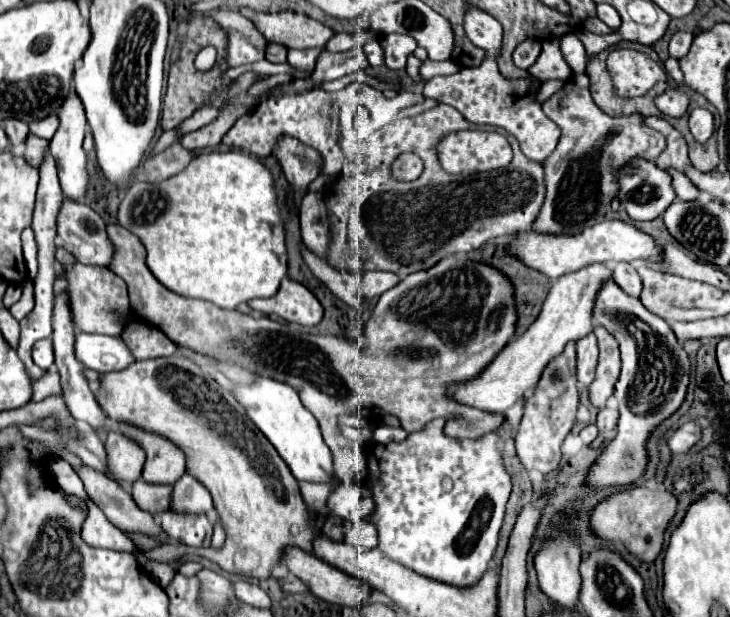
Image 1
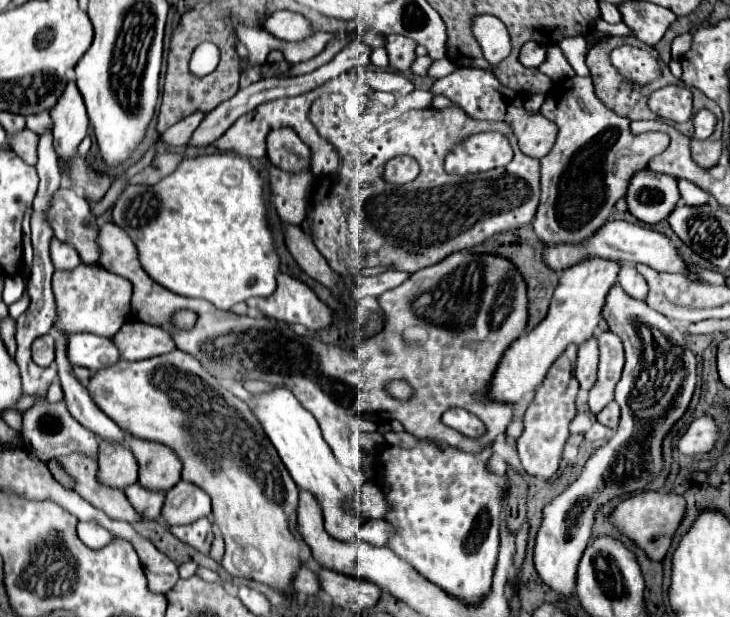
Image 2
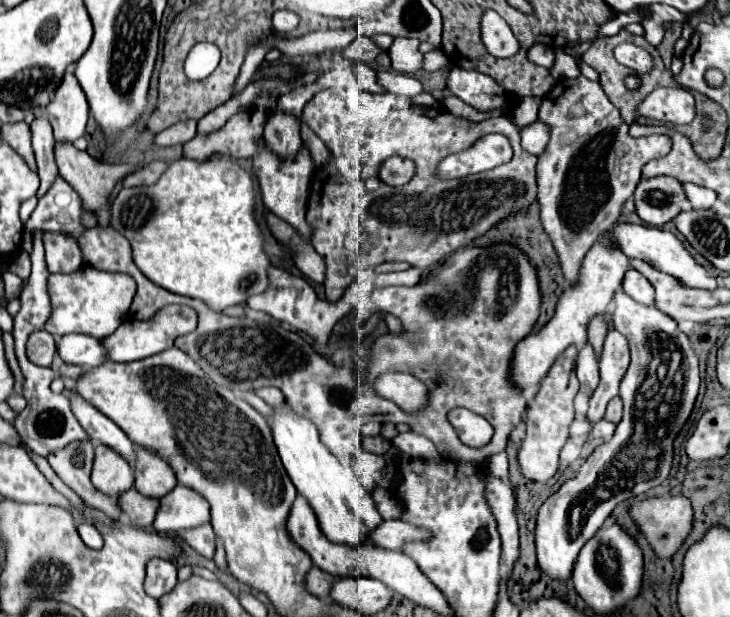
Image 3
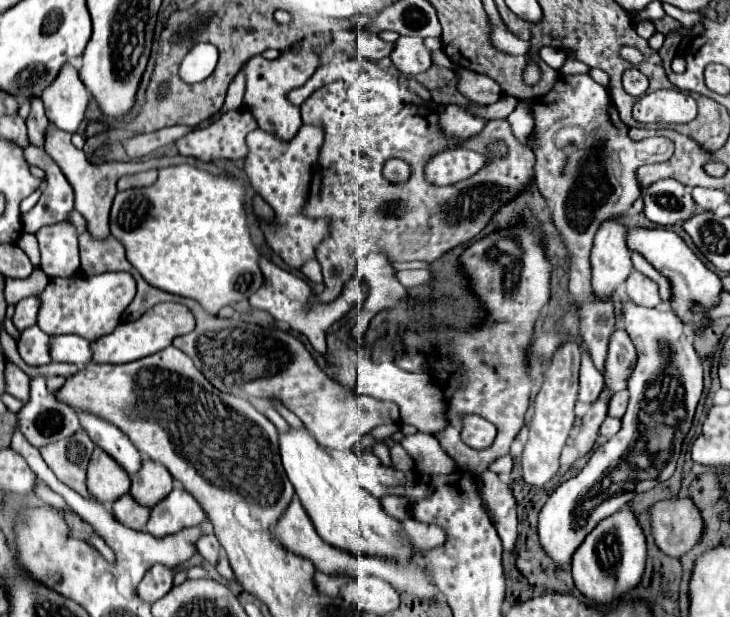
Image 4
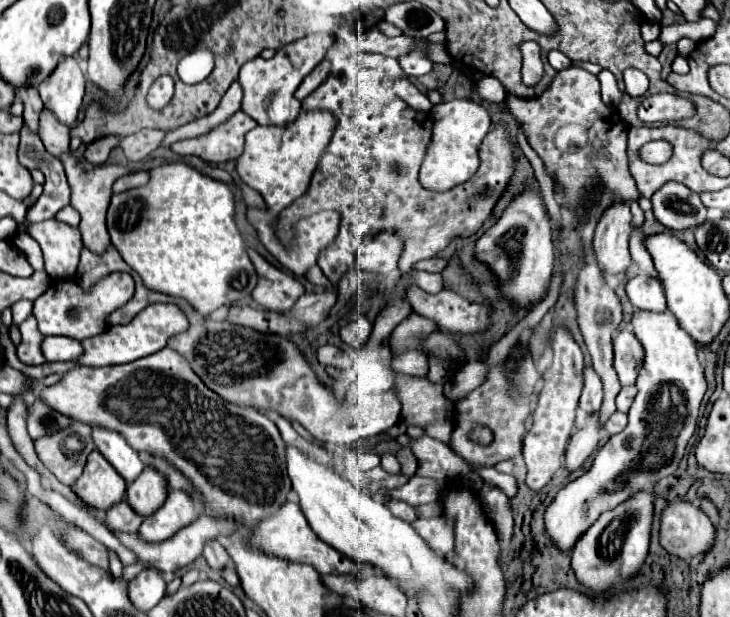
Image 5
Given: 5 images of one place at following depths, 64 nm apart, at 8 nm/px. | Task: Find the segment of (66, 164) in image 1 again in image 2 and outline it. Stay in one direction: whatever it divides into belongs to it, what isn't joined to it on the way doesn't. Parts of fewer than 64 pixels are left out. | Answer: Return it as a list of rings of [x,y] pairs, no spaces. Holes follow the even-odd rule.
[[[70,80],[50,110],[52,116],[52,132],[54,132],[54,148],[56,154],[68,162],[78,154],[78,144],[88,134],[88,114],[78,86]]]

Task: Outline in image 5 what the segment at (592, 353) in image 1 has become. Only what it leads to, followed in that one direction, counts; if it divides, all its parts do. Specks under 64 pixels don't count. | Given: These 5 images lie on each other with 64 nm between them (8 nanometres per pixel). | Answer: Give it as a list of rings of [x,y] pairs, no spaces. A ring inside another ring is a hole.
[[[584,368],[584,390],[580,396],[580,408],[586,414],[594,414],[602,404],[602,384],[592,368]]]

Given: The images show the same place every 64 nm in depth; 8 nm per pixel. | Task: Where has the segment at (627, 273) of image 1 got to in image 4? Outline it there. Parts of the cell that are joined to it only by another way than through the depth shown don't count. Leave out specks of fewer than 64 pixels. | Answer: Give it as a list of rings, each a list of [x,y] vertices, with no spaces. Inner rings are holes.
[[[632,272],[628,276],[626,294],[638,306],[658,308],[662,304],[662,298],[660,298],[660,292],[658,292],[658,284],[652,282],[648,276],[644,276],[640,272]]]

